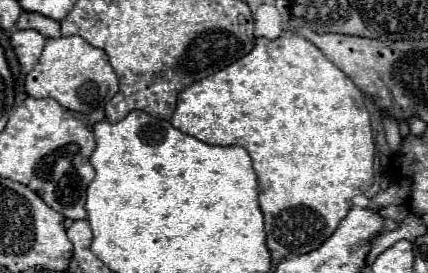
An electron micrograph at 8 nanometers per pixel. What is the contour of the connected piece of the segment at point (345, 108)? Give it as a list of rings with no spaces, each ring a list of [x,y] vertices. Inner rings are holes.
[[[288,33],[282,35],[278,39],[256,39],[254,49],[240,57],[238,61],[230,63],[228,67],[220,69],[218,73],[190,85],[188,89],[184,89],[178,95],[178,103],[176,103],[176,111],[172,115],[172,125],[186,133],[186,135],[194,135],[198,141],[204,141],[208,145],[240,145],[244,147],[254,163],[254,171],[258,175],[258,189],[260,189],[260,207],[264,213],[264,223],[266,223],[266,235],[268,235],[268,249],[276,251],[284,257],[292,257],[292,255],[304,255],[310,253],[314,249],[318,249],[340,225],[340,221],[348,215],[350,207],[352,207],[352,199],[356,195],[364,195],[374,179],[374,139],[372,139],[372,127],[370,127],[370,115],[366,111],[364,105],[364,95],[362,91],[352,83],[352,79],[348,75],[344,75],[332,61],[326,59],[326,55],[308,39]]]

